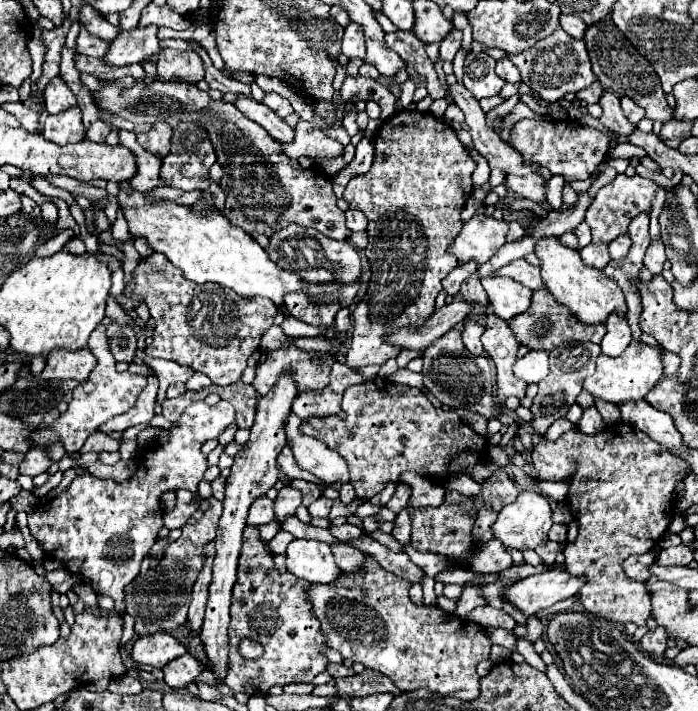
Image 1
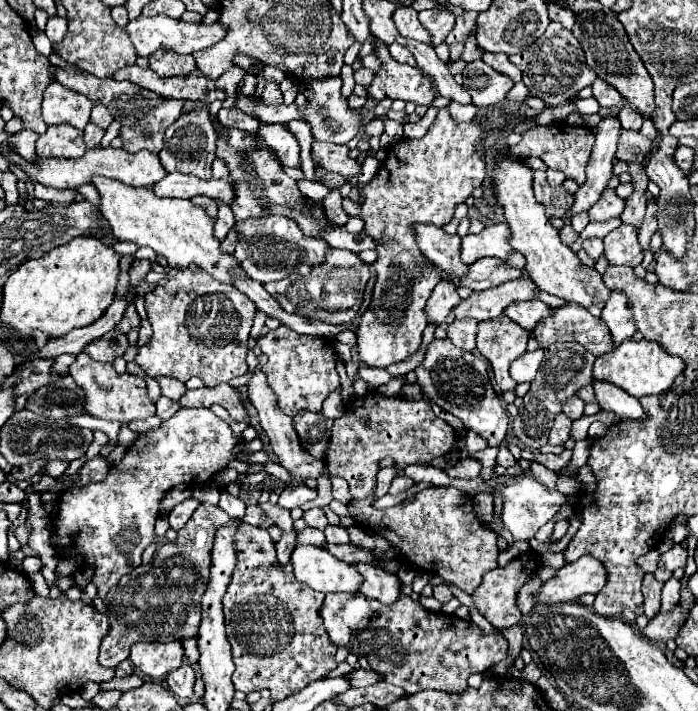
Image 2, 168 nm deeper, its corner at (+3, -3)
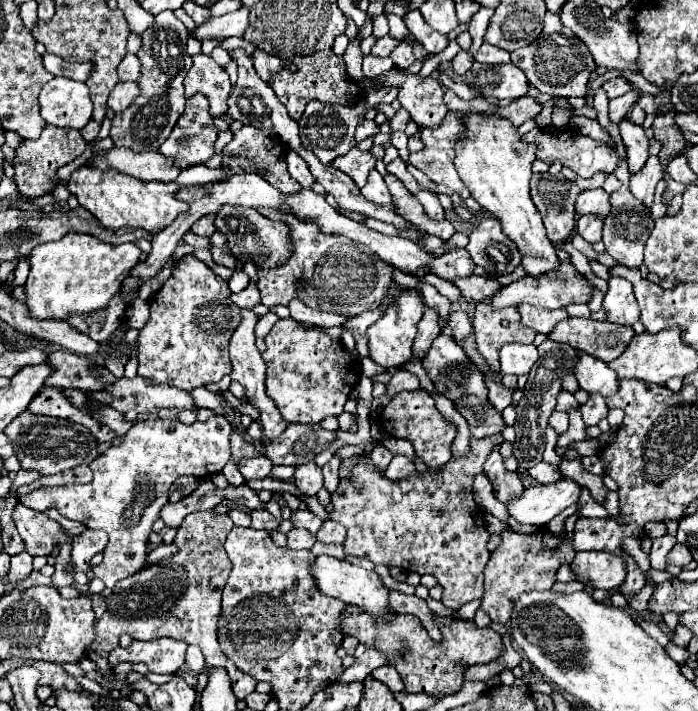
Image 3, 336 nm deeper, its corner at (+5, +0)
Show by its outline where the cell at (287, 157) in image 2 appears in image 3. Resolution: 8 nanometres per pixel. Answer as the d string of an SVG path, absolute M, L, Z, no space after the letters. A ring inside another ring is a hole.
M288 150L288 154L286 154L286 164L288 164L288 172L290 172L290 176L292 176L294 180L298 180L300 186L306 186L306 188L312 186L314 176L310 174L308 164L306 164L296 152Z

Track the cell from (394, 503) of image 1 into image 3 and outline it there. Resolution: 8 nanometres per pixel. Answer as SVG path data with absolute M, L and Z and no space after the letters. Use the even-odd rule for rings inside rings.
M394 456L392 462L390 462L390 466L386 468L384 476L388 480L392 480L392 482L398 482L398 480L404 480L404 478L412 476L414 472L416 472L416 468L414 468L414 462L410 458L406 458L406 456Z

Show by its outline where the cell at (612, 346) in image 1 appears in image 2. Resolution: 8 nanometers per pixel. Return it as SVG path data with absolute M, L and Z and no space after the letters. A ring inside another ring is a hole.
M612 291L610 299L606 301L604 309L602 309L602 319L608 325L612 339L616 345L620 345L626 339L632 339L636 325L634 325L634 317L628 309L628 297L622 291Z

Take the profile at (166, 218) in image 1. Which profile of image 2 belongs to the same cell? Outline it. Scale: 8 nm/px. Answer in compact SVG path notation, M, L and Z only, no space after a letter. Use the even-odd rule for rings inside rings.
M94 177L92 185L100 193L100 213L110 223L112 233L118 241L132 241L138 247L152 247L158 255L168 259L170 267L186 269L190 263L196 263L198 267L202 267L206 273L210 273L214 279L218 279L222 283L232 283L232 279L228 275L230 269L234 269L238 275L246 275L244 269L238 265L234 255L220 253L220 243L212 235L214 233L214 221L204 213L202 207L194 205L192 201L188 201L188 199L162 199L162 197L154 195L150 185L148 187L132 187L132 185L126 185L122 181L108 179L108 177Z

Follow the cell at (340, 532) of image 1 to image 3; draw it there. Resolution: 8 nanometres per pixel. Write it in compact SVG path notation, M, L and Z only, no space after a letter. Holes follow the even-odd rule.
M328 520L322 524L322 528L318 530L316 538L320 542L334 542L334 544L342 544L346 538L346 528L334 520Z

